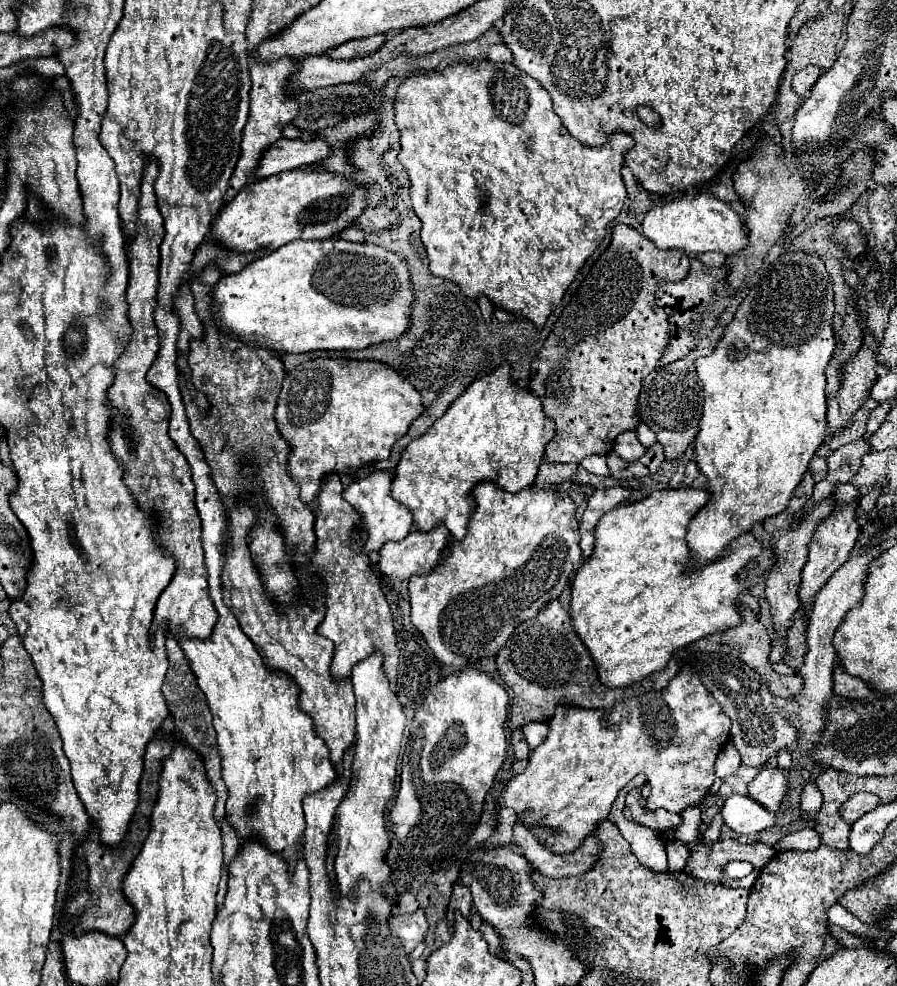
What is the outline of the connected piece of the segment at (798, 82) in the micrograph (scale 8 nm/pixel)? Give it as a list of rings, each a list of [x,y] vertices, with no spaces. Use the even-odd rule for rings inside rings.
[[[808,65],[806,69],[798,71],[792,79],[792,89],[798,93],[798,95],[804,95],[808,89],[812,89],[812,85],[816,83],[816,79],[820,77],[820,67],[814,67],[814,65]]]

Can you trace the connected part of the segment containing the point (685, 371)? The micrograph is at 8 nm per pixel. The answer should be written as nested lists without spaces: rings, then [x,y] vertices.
[[[698,349],[688,353],[686,357],[656,367],[642,383],[642,391],[638,397],[638,415],[642,423],[646,423],[654,433],[658,443],[664,447],[666,461],[680,461],[684,451],[694,443],[694,437],[700,429],[700,417],[704,407],[704,389],[694,369],[694,357]]]

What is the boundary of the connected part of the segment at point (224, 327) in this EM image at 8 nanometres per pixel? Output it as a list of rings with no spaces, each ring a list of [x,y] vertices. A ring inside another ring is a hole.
[[[330,237],[324,241],[292,241],[276,251],[272,251],[270,255],[264,255],[256,261],[252,261],[250,265],[246,265],[242,271],[232,273],[232,275],[224,275],[212,289],[210,293],[210,313],[212,313],[212,321],[218,329],[220,335],[228,337],[228,339],[236,339],[242,343],[256,343],[264,349],[270,349],[274,353],[308,353],[308,351],[320,351],[320,349],[366,349],[374,343],[382,343],[382,341],[390,341],[396,335],[402,335],[408,327],[408,315],[410,315],[410,305],[414,301],[412,295],[412,287],[410,283],[406,283],[406,261],[400,259],[398,255],[394,255],[392,251],[386,251],[384,247],[378,245],[366,245],[366,243],[350,243],[350,241],[342,241],[338,237]]]

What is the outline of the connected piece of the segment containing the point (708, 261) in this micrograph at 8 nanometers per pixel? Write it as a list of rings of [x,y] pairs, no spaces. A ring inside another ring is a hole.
[[[710,251],[710,253],[702,253],[702,255],[698,255],[698,259],[700,259],[704,265],[720,267],[720,265],[724,265],[726,255],[722,255],[722,253],[718,253],[718,251]]]

